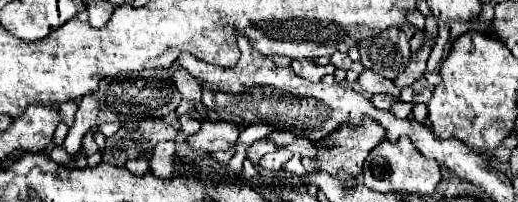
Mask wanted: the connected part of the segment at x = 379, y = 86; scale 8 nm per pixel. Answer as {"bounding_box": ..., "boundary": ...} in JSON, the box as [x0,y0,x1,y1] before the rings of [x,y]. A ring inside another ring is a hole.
{"bounding_box":[358,69,400,101],"boundary":[[[370,69],[360,73],[358,85],[370,95],[378,95],[380,93],[380,95],[390,95],[394,101],[400,101],[400,89],[394,87],[394,83],[390,79],[382,77],[382,75],[376,75]]]}

